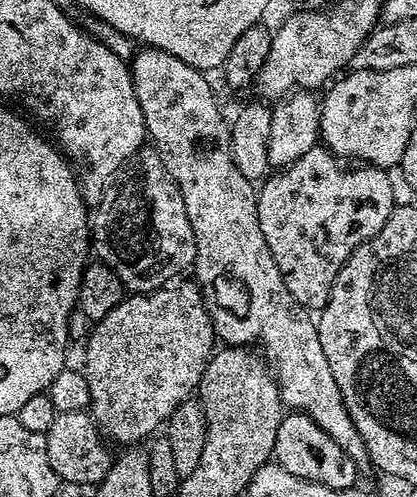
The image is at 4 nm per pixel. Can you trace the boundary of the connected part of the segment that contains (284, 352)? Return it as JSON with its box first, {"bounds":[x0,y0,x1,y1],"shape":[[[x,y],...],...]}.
{"bounds":[131,47,369,468],"shape":[[[154,47],[139,51],[131,59],[135,97],[139,97],[139,109],[143,109],[143,121],[152,150],[163,161],[183,197],[183,205],[187,205],[187,221],[191,221],[191,229],[195,233],[195,261],[191,271],[197,274],[195,282],[205,299],[214,336],[230,347],[248,348],[253,345],[249,343],[258,343],[281,391],[282,404],[294,411],[304,411],[311,421],[315,421],[315,425],[319,425],[319,429],[323,429],[323,433],[327,433],[327,437],[331,437],[331,441],[335,441],[335,445],[339,445],[339,449],[343,449],[343,453],[347,453],[347,457],[351,457],[358,468],[368,468],[369,454],[363,445],[363,437],[359,437],[359,429],[355,429],[341,400],[341,390],[339,385],[335,385],[331,365],[327,365],[327,357],[323,354],[323,345],[319,345],[314,316],[299,306],[295,297],[291,297],[287,285],[283,285],[283,273],[279,273],[279,265],[275,265],[275,257],[271,257],[271,249],[267,249],[263,229],[259,229],[258,188],[243,177],[239,169],[235,169],[229,148],[230,124],[217,108],[217,99],[205,80],[208,78],[166,51]]]}

